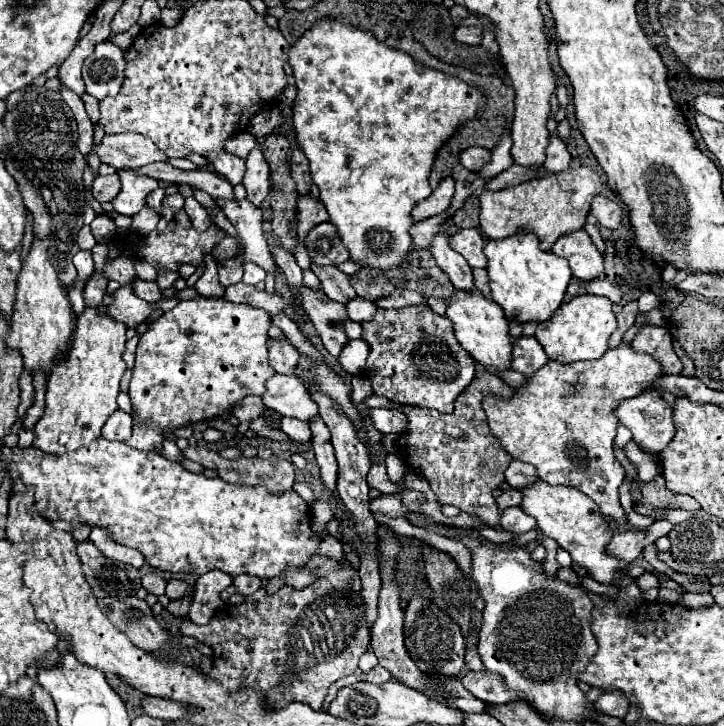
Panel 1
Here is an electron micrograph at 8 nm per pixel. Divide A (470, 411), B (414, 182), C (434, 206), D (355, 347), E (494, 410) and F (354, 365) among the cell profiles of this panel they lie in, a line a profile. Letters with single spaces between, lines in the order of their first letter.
A
B
C
D F
E

